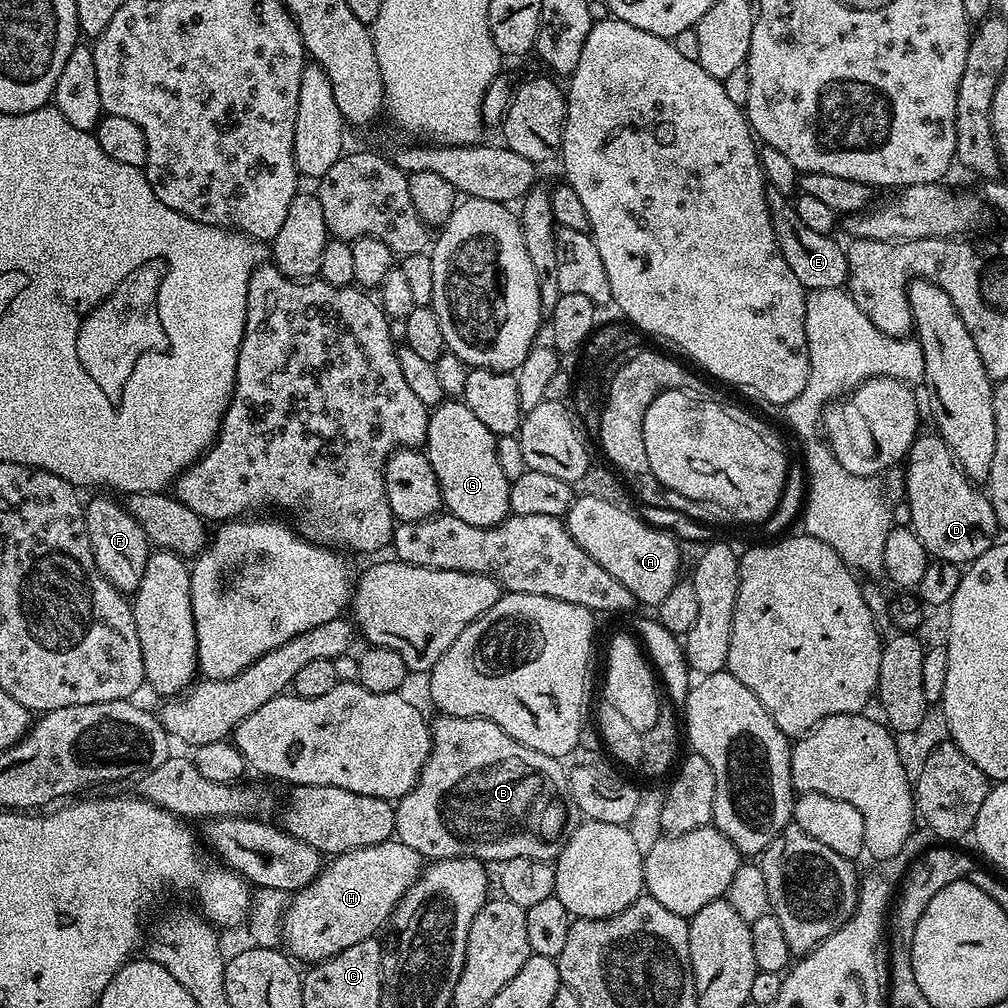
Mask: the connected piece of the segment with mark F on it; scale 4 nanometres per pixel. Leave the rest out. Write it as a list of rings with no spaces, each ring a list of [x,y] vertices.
[[[100,494],[87,501],[84,520],[87,522],[87,536],[91,542],[91,552],[99,572],[118,590],[125,594],[135,593],[145,573],[146,562],[151,553],[151,545],[141,524],[128,512],[123,503],[111,500],[111,495]]]

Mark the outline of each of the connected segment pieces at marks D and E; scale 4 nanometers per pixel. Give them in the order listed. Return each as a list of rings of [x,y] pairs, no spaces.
[[[939,434],[932,436],[917,435],[908,451],[906,465],[908,464],[908,512],[910,514],[910,527],[918,539],[922,542],[928,554],[937,560],[967,566],[981,557],[986,550],[992,548],[996,537],[994,532],[999,529],[997,516],[994,514],[994,506],[991,500],[979,487],[974,486],[973,481],[960,469],[952,452],[946,446],[946,442]]]
[[[767,185],[766,190],[767,208],[770,210],[775,240],[782,250],[787,266],[797,275],[804,288],[816,290],[843,287],[848,278],[847,251],[842,246],[840,248],[831,235],[824,236],[803,225],[795,205],[777,187]]]

